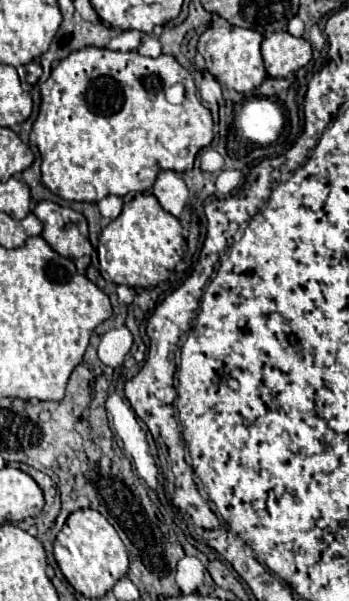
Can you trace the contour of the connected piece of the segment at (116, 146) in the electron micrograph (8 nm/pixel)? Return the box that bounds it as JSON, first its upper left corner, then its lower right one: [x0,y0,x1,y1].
[32,46,214,202]

